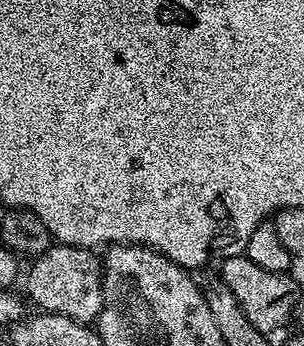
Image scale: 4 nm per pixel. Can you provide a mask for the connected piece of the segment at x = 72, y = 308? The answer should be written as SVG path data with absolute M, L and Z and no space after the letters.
M57 243L32 260L29 272L24 272L24 294L28 302L34 303L38 312L47 315L62 315L76 323L96 324L101 310L105 308L103 298L103 263L88 247L72 247Z

